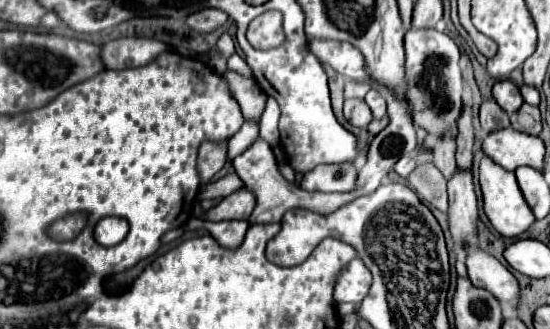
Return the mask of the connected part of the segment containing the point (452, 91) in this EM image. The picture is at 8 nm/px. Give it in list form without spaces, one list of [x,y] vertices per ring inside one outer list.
[[[411,28],[405,34],[405,72],[409,82],[409,102],[413,108],[413,122],[427,130],[429,136],[439,138],[443,134],[457,136],[457,118],[463,108],[463,84],[459,72],[459,48],[443,32],[435,28]]]

